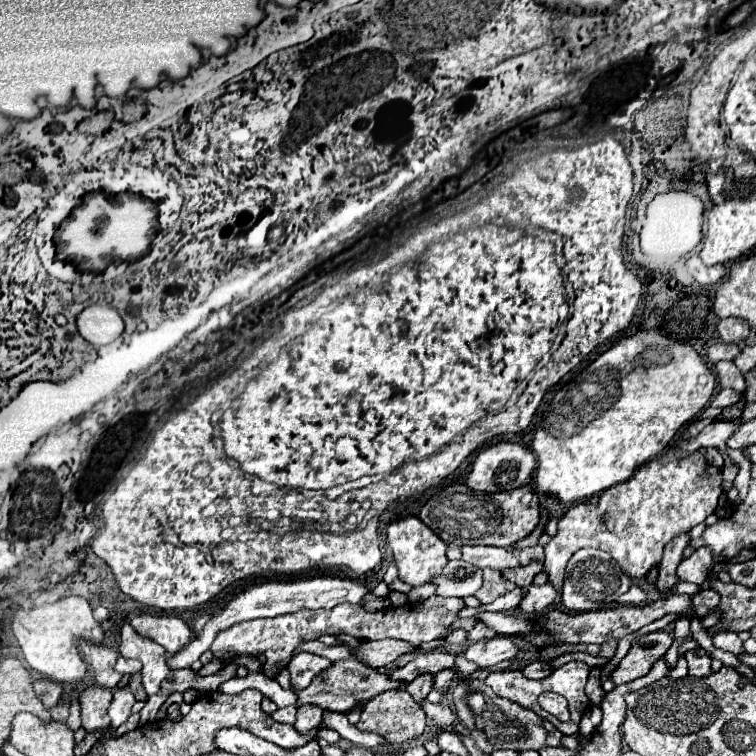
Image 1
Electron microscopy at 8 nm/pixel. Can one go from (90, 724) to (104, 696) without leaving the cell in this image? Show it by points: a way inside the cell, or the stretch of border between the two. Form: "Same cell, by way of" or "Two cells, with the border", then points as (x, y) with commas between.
Same cell, by way of (98, 710)

